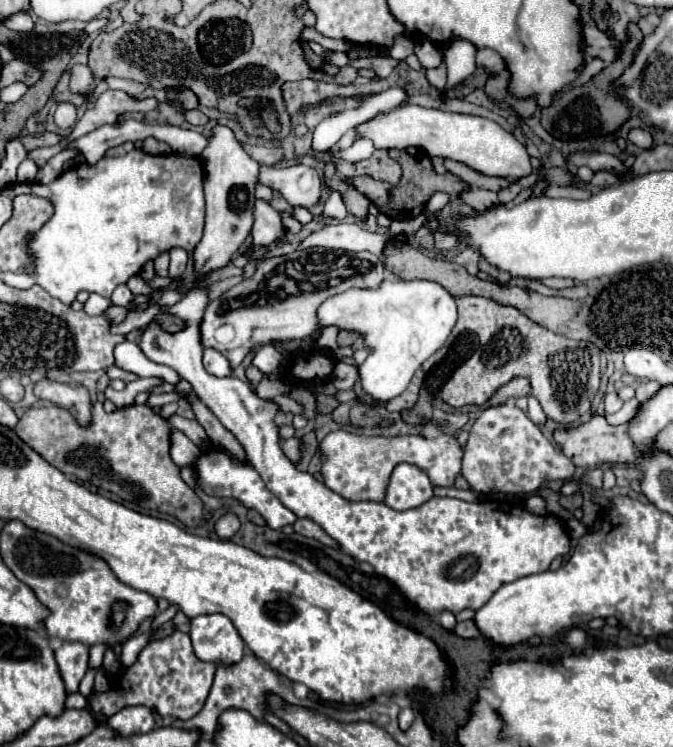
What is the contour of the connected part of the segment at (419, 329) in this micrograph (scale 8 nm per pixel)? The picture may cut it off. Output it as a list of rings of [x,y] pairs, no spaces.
[[[386,278],[376,290],[348,290],[330,298],[320,306],[318,318],[322,326],[338,324],[366,336],[372,354],[364,362],[364,392],[386,402],[400,396],[420,364],[446,342],[456,324],[456,300],[436,282]]]

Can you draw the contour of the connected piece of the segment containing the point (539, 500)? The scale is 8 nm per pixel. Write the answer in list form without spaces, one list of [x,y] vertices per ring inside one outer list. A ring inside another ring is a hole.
[[[530,496],[526,500],[526,508],[532,512],[532,514],[546,514],[546,500],[542,496]]]

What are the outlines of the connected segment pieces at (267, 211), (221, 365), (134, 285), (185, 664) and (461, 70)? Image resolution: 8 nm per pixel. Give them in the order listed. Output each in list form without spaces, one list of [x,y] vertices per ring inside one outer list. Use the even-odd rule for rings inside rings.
[[[266,202],[256,204],[256,224],[252,230],[252,244],[254,246],[270,246],[274,244],[274,234],[280,230],[280,214]],[[268,236],[272,242],[268,244]]]
[[[204,348],[204,368],[214,376],[230,376],[232,374],[228,360],[218,350],[212,350],[212,348]]]
[[[139,275],[130,278],[126,285],[134,295],[152,295],[155,292]]]
[[[174,632],[168,638],[150,640],[138,654],[138,660],[126,668],[116,686],[112,686],[108,692],[94,692],[90,706],[96,714],[102,714],[106,718],[128,706],[142,704],[154,708],[162,718],[172,716],[176,720],[188,720],[202,710],[214,680],[214,672],[216,666],[212,662],[200,662],[196,658],[192,652],[190,636]]]
[[[464,40],[448,42],[444,52],[444,62],[448,70],[446,88],[454,88],[476,70],[476,50],[470,42],[464,42]]]

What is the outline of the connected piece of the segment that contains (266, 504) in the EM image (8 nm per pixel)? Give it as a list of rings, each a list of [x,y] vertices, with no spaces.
[[[210,448],[208,452],[202,452],[198,462],[196,462],[196,472],[198,472],[198,486],[210,494],[210,496],[220,496],[220,498],[238,498],[246,508],[254,508],[258,510],[264,520],[268,522],[270,528],[282,528],[282,526],[288,526],[288,524],[294,524],[298,520],[298,516],[288,510],[282,502],[278,502],[278,498],[266,488],[264,480],[260,478],[260,474],[252,468],[252,466],[246,466],[246,464],[240,464],[236,460],[232,460],[224,450],[220,448]]]

